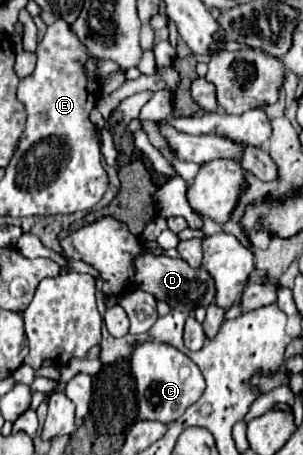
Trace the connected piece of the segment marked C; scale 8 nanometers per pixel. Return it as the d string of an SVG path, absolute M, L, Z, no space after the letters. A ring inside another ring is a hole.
M161 341L137 343L131 351L129 363L137 383L137 401L141 419L155 419L163 423L175 421L203 393L203 375L199 373L199 367L169 343Z

